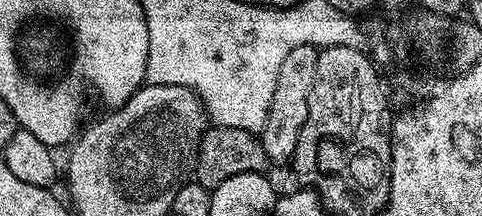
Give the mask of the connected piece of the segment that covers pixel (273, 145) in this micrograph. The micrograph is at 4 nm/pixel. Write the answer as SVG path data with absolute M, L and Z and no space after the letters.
M302 44L282 60L282 68L276 74L274 100L270 100L270 112L266 116L266 124L258 135L269 163L291 163L300 129L308 119L308 97L314 88L314 72L318 72L319 55L320 50L315 45Z

